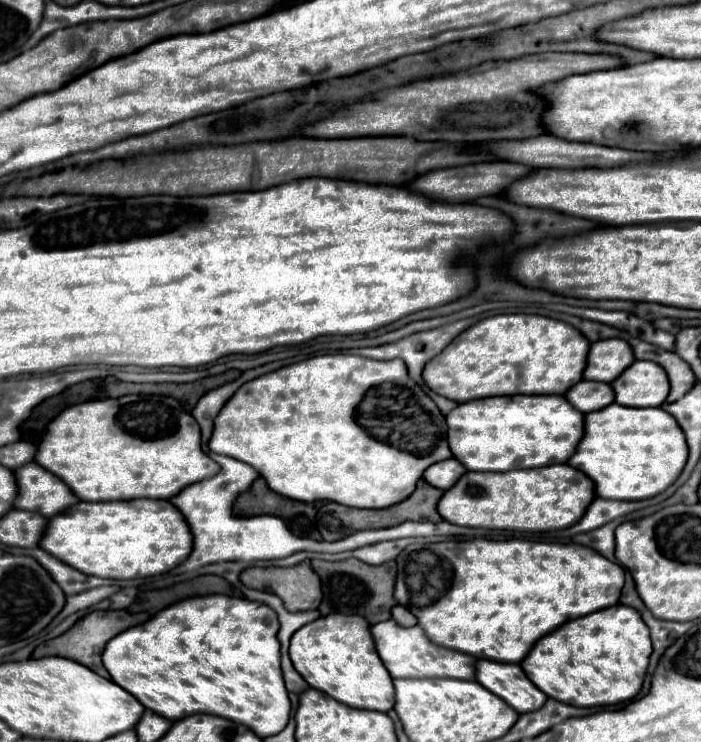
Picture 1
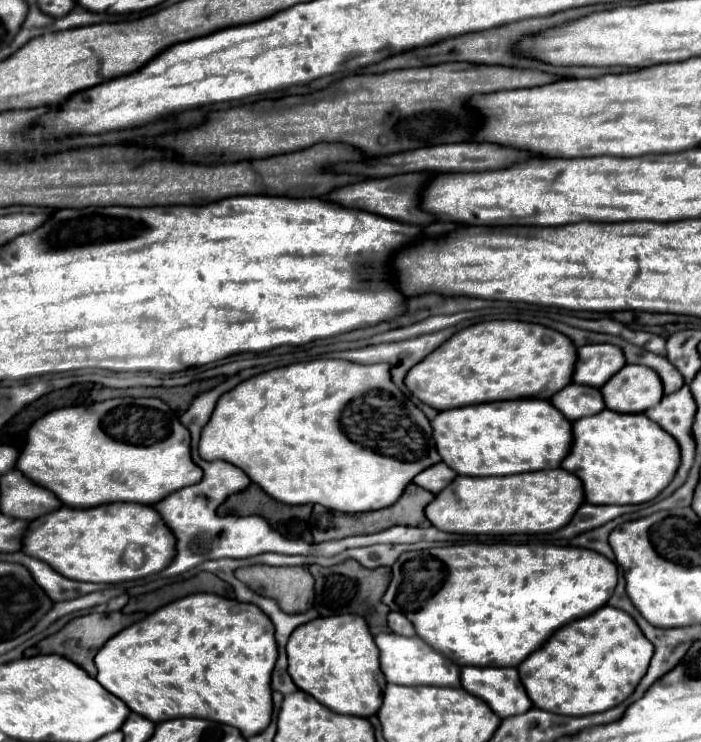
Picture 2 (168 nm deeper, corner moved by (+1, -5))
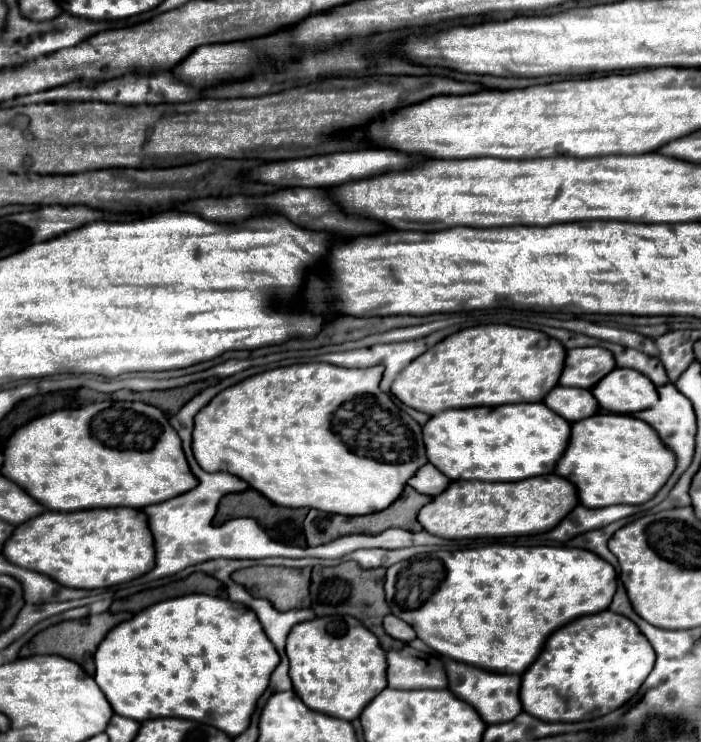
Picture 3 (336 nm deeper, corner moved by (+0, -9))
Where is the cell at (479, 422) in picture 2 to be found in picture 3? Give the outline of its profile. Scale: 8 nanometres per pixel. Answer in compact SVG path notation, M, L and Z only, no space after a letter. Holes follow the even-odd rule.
M543 402L539 404L503 404L503 406L481 406L481 408L459 408L439 412L429 418L423 426L423 442L427 448L429 462L439 468L449 480L485 480L485 482L515 482L533 476L551 474L563 456L569 442L571 424L549 410Z

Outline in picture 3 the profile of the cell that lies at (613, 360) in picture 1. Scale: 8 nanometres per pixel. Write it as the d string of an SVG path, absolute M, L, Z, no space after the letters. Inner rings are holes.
M573 348L567 350L559 384L591 390L613 368L615 358L605 348Z

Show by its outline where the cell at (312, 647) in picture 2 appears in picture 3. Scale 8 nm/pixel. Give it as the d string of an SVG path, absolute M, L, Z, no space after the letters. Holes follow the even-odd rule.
M325 616L325 618L315 618L309 622L301 622L295 626L287 638L287 658L289 658L289 676L293 682L293 690L299 694L303 702L311 710L323 712L333 718L341 720L355 720L363 712L363 706L371 702L383 688L387 688L387 660L385 660L385 650L381 650L379 640L373 632L369 632L357 618L353 616ZM329 628L347 628L343 632L329 632Z

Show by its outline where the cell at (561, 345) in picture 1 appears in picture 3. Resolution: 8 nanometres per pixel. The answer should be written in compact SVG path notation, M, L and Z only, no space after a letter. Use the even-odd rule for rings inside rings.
M509 324L465 328L415 358L391 384L391 392L407 406L429 416L449 408L543 402L559 384L567 350L545 332Z

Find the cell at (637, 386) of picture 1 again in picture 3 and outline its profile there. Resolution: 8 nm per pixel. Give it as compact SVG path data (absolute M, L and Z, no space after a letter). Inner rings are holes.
M615 368L591 388L599 406L615 414L635 414L657 402L657 388L637 370Z

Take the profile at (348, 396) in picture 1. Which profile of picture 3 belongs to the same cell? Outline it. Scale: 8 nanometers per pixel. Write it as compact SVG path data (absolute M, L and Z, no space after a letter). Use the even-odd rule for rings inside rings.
M325 362L293 364L251 376L219 392L197 416L193 454L207 472L231 472L285 508L317 508L359 516L391 506L409 478L427 464L421 426L379 388L383 366L343 368Z

